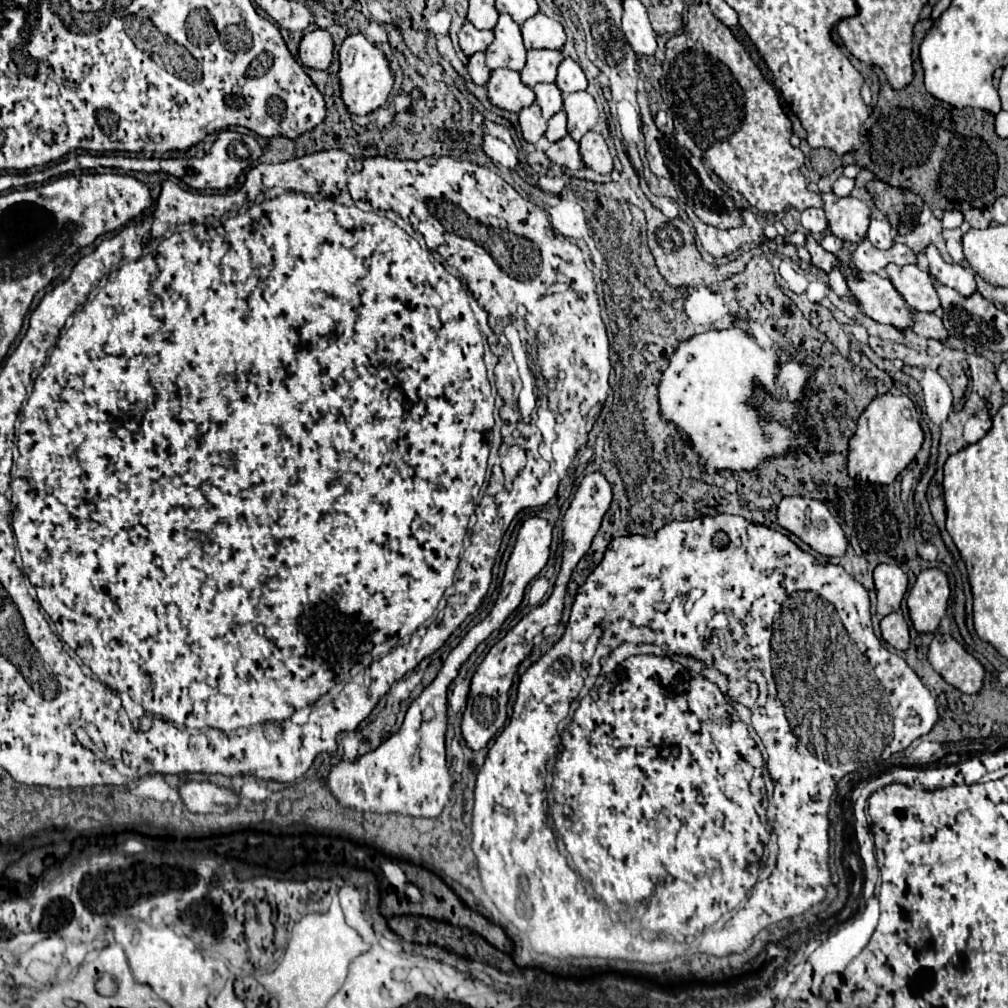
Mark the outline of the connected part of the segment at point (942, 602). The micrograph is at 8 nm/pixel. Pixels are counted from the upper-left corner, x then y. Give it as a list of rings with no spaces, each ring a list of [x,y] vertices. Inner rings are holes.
[[[928,568],[920,572],[910,594],[908,612],[914,628],[920,634],[934,632],[946,614],[950,598],[950,586],[946,574],[938,568]]]

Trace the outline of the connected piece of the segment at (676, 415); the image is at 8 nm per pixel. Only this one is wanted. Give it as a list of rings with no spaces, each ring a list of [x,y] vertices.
[[[726,328],[720,332],[702,332],[682,342],[670,358],[670,366],[666,368],[658,388],[662,416],[674,422],[684,434],[688,434],[690,444],[694,446],[694,450],[700,456],[700,462],[706,466],[710,474],[718,470],[754,470],[758,462],[762,462],[764,458],[786,454],[796,446],[804,446],[808,442],[808,438],[798,432],[798,424],[782,428],[780,424],[764,422],[754,408],[746,406],[746,398],[752,396],[756,382],[760,382],[762,388],[766,388],[776,398],[798,400],[804,396],[804,386],[810,378],[810,368],[792,360],[778,360],[778,356],[778,350],[760,348],[756,340],[752,340],[740,328]]]

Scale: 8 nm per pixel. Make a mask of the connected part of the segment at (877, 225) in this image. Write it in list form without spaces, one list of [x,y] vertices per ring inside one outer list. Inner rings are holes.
[[[872,220],[866,236],[876,248],[886,250],[888,246],[892,246],[892,228],[890,228],[888,220]]]

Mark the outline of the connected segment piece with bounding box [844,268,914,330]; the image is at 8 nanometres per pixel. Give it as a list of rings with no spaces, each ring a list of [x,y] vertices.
[[[844,270],[850,292],[858,300],[862,312],[880,324],[892,324],[898,330],[914,326],[914,314],[892,282],[880,274],[862,274],[854,278],[852,270]]]

